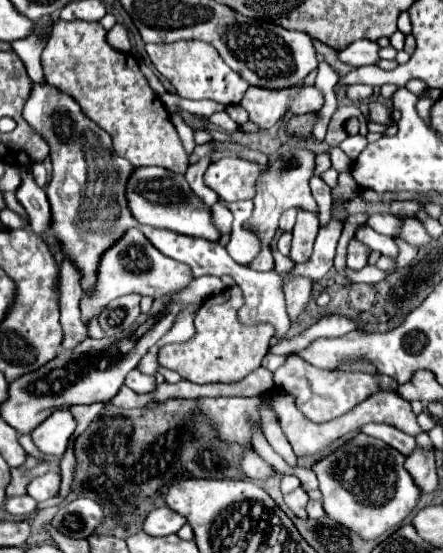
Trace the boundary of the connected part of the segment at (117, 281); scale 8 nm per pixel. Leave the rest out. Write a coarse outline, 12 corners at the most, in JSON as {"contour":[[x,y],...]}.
{"contour":[[138,228],[102,256],[80,304],[86,324],[110,300],[184,290],[190,266]]}

